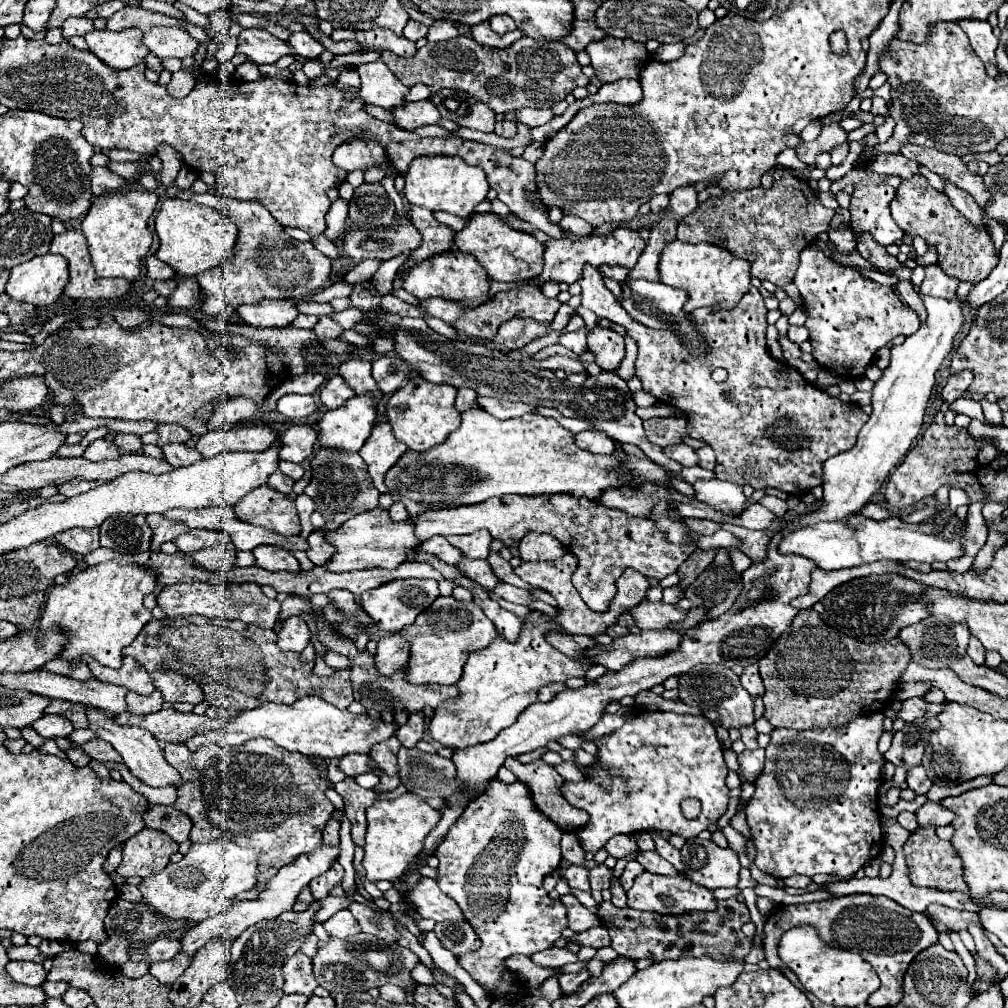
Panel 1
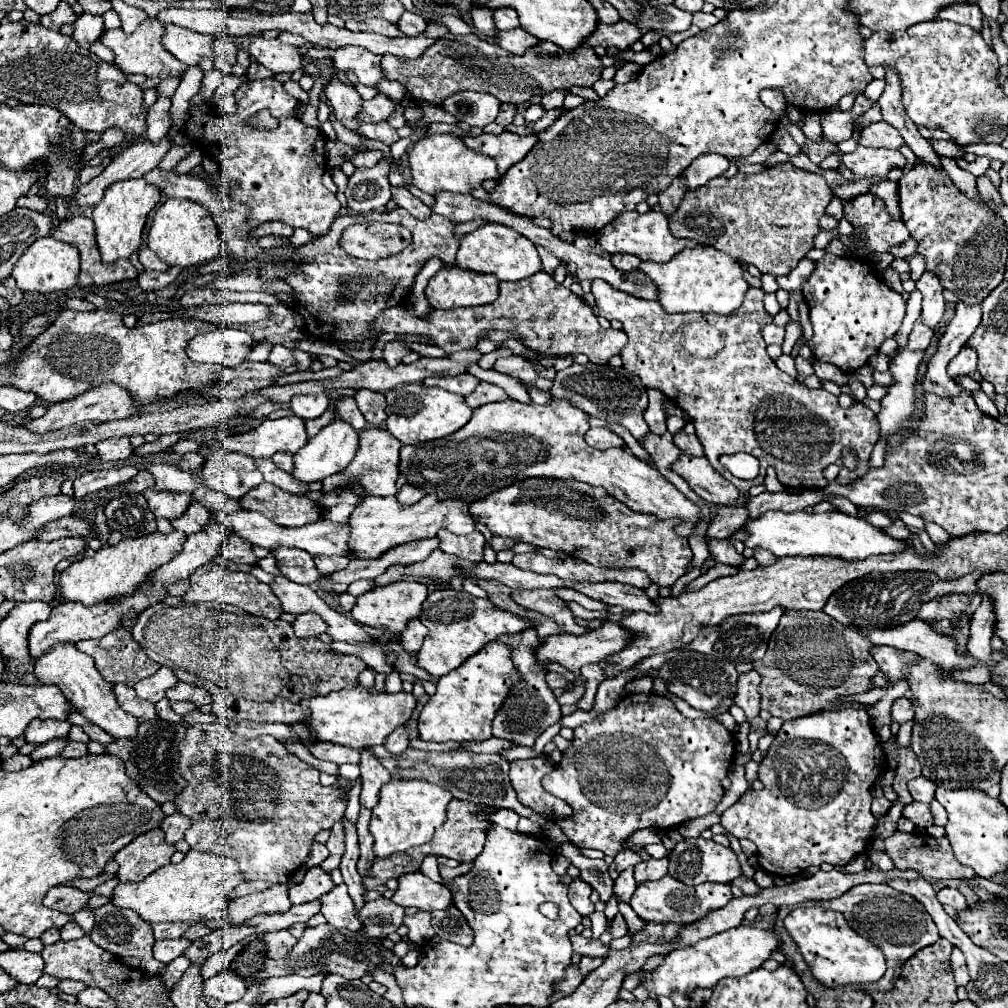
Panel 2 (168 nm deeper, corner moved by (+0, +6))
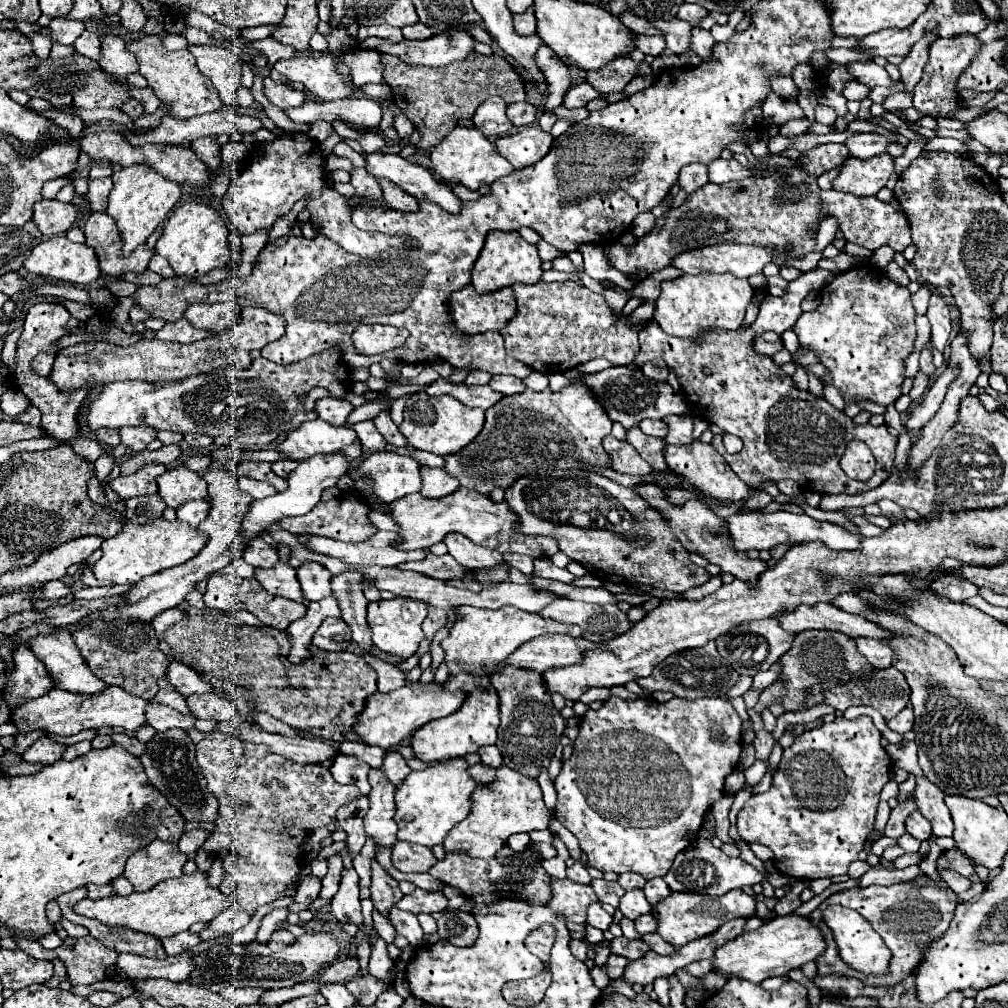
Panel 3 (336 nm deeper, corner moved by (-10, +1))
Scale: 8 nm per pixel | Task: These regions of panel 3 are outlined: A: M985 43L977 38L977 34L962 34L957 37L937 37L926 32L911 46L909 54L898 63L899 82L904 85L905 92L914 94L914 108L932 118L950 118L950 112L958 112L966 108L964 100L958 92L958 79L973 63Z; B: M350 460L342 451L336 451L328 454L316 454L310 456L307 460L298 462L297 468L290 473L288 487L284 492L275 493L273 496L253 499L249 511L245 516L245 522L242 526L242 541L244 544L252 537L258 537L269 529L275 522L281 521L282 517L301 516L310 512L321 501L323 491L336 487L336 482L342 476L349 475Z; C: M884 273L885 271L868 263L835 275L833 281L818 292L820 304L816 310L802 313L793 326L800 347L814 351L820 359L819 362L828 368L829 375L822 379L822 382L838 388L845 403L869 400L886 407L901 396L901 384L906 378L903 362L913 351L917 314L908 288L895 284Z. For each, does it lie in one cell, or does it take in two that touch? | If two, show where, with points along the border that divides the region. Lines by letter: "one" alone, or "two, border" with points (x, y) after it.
A: two, border (936, 36), (930, 42), (928, 57), (923, 65), (921, 76), (913, 88), (913, 93)
B: one
C: one

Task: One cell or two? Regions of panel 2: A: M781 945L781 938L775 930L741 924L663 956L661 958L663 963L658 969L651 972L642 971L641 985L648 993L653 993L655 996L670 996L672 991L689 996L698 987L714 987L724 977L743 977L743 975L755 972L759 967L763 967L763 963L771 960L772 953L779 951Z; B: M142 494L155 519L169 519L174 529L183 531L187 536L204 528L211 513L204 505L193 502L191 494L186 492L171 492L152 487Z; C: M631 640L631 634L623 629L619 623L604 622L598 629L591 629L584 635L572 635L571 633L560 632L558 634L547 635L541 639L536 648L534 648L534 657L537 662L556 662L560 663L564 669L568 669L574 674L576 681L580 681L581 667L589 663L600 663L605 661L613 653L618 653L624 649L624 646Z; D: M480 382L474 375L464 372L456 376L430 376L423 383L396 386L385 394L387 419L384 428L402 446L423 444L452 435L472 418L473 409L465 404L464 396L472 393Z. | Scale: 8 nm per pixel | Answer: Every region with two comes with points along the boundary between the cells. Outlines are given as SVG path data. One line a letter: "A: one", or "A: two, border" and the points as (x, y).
A: one
B: two, border (192, 502), (181, 514), (170, 520)
C: one
D: two, border (422, 384), (439, 386), (450, 392), (456, 392), (463, 397)

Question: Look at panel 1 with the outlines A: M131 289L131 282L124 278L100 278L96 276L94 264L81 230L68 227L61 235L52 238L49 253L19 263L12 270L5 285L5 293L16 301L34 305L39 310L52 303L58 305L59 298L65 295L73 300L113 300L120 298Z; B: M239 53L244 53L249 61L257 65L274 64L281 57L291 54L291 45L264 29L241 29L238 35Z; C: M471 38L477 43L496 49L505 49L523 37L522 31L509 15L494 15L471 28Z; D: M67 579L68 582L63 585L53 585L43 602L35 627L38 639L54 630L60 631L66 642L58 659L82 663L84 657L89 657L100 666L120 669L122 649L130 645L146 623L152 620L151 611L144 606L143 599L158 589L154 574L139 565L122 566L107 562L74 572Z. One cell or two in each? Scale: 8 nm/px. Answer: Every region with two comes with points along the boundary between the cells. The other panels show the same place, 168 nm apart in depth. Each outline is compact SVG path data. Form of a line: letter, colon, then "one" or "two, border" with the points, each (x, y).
A: two, border (49, 253), (57, 253), (67, 262), (68, 280), (64, 285), (63, 294)
B: one
C: two, border (487, 20), (490, 27), (497, 34), (516, 29)
D: one

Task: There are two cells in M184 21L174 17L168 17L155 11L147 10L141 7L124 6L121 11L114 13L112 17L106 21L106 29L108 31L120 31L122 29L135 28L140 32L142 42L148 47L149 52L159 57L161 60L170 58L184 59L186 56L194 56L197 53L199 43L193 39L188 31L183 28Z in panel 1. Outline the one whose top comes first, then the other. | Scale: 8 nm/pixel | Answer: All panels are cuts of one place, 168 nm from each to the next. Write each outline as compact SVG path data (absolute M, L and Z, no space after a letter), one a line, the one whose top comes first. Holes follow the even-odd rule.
M124 6L121 11L114 13L106 21L108 31L120 31L122 29L135 28L140 32L149 31L156 26L178 26L183 27L184 21L174 17L168 17L155 11L141 7Z
M156 26L143 32L142 42L148 47L149 52L161 60L170 58L184 59L197 53L199 43L193 39L188 31L178 26Z

